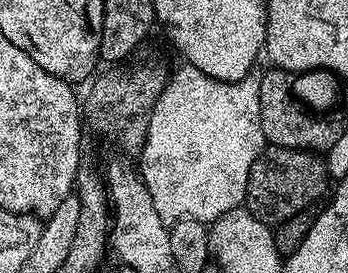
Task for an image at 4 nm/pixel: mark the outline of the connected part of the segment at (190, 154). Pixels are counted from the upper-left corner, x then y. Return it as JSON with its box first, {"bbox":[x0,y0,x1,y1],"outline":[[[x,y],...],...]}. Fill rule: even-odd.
{"bbox":[141,63,265,222],"outline":[[[184,63],[182,67],[170,73],[163,93],[148,117],[147,137],[144,138],[142,147],[161,150],[161,158],[165,156],[165,168],[169,170],[144,170],[141,173],[143,185],[153,198],[153,206],[157,206],[157,214],[161,214],[165,222],[214,222],[246,201],[249,170],[265,147],[261,126],[259,76],[252,74],[240,80],[214,80],[189,63]]]}

